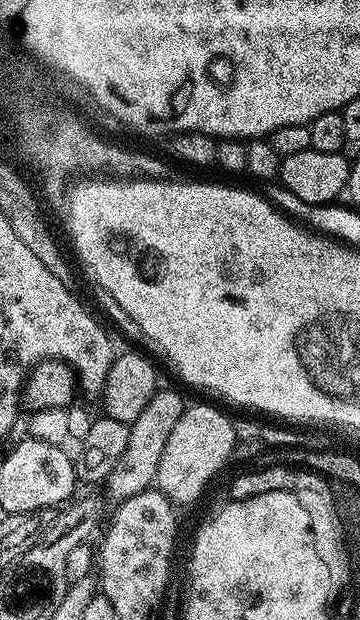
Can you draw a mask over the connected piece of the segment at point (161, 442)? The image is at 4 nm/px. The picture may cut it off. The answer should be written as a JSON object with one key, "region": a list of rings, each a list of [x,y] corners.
{"region":[[[161,387],[152,395],[150,402],[146,402],[146,410],[142,410],[142,414],[138,414],[136,421],[129,427],[126,450],[122,450],[122,458],[118,458],[108,475],[106,487],[113,496],[113,501],[125,500],[153,487],[162,450],[166,450],[166,438],[170,438],[170,430],[174,430],[174,422],[182,418],[185,407],[186,400],[172,388]]]}

